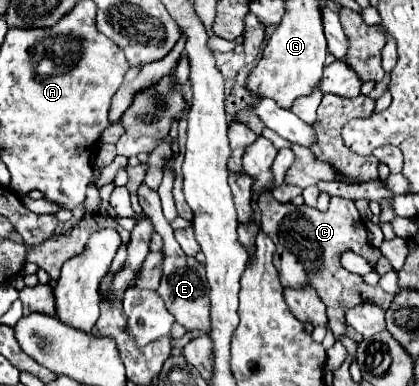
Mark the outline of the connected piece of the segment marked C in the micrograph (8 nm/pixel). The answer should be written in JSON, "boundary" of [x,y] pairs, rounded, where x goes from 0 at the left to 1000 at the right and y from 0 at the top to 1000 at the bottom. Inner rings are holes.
{"boundary":[[[654,508],[644,518],[621,518],[616,534],[625,544],[625,596],[640,601],[640,611],[659,632],[654,668],[673,668],[678,653],[692,653],[711,674],[711,684],[730,705],[726,741],[749,746],[783,798],[783,829],[788,829],[792,865],[802,881],[828,868],[821,808],[831,798],[845,798],[850,788],[864,788],[864,782],[893,782],[912,793],[916,803],[931,793],[940,762],[916,756],[907,741],[893,746],[893,741],[869,736],[864,715],[840,710],[811,689],[811,663],[816,653],[831,653],[831,648],[850,653],[854,663],[883,681],[897,681],[912,663],[907,645],[878,627],[869,575],[845,534],[845,518],[821,518],[821,513],[797,508],[778,549],[764,549],[730,528],[726,534],[673,528]],[[683,565],[687,565],[687,585],[683,585]]]}

